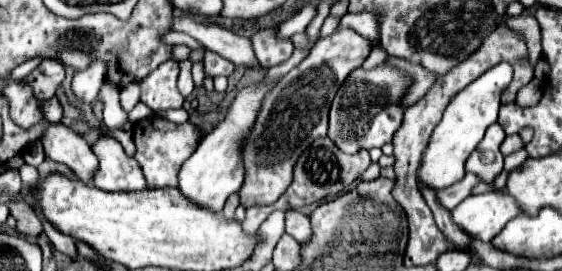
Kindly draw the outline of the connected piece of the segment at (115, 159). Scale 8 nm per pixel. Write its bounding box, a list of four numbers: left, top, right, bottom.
[92,101,146,191]

